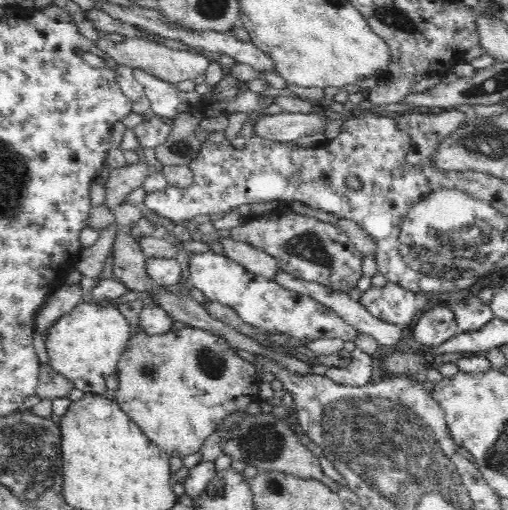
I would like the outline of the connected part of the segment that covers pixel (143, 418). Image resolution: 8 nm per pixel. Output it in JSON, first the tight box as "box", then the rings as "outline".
{"box":[115,326,263,458],"outline":[[[185,326],[181,330],[174,330],[156,336],[148,336],[144,330],[140,329],[140,327],[138,328],[138,333],[132,335],[128,348],[124,350],[119,362],[118,373],[116,373],[119,383],[118,388],[115,390],[115,402],[121,407],[122,411],[125,411],[125,413],[130,416],[130,419],[133,419],[133,421],[139,425],[140,430],[155,446],[164,450],[169,456],[184,458],[192,453],[200,452],[204,441],[217,430],[217,426],[219,426],[228,415],[232,415],[232,413],[236,413],[236,411],[244,411],[248,405],[260,401],[260,384],[263,380],[262,377],[260,377],[260,373],[258,373],[258,369],[256,369],[256,365],[252,365],[250,361],[246,361],[246,359],[240,357],[237,351],[230,347],[222,337],[189,326]]]}

